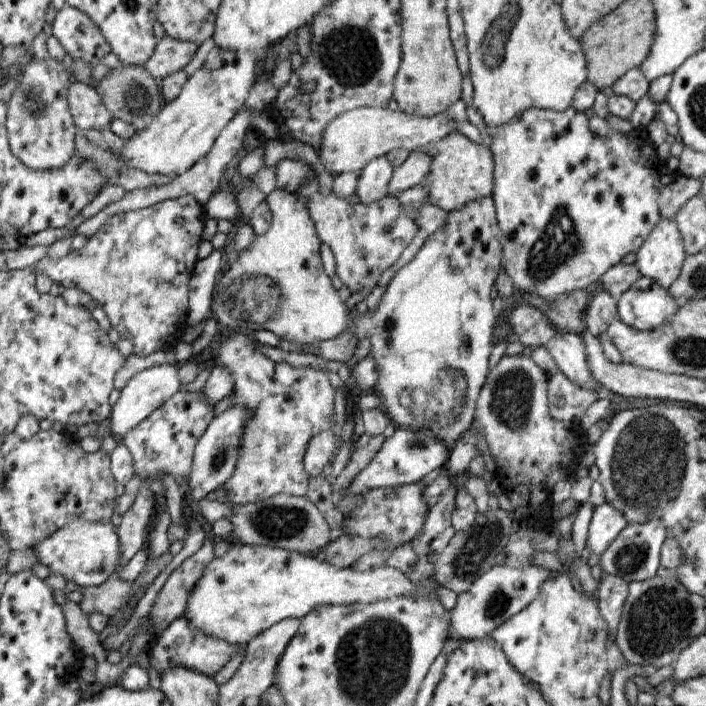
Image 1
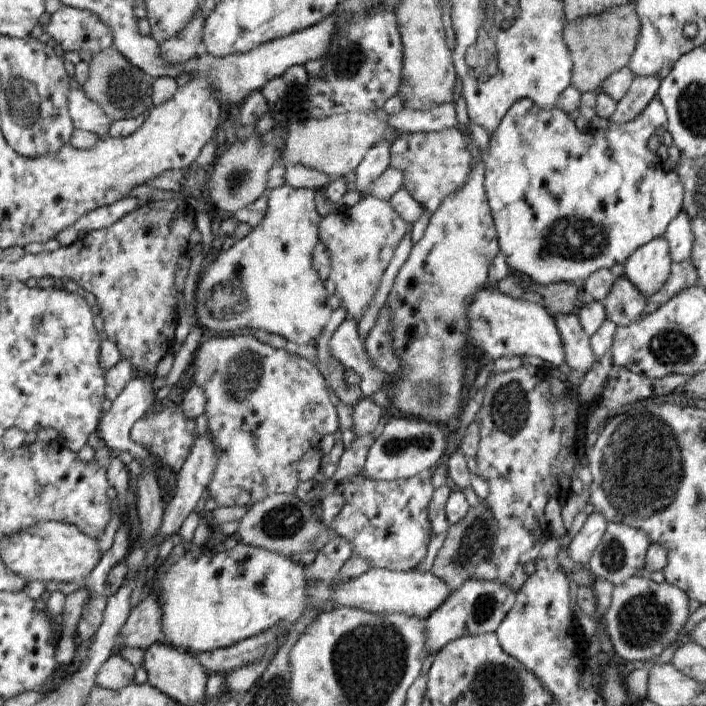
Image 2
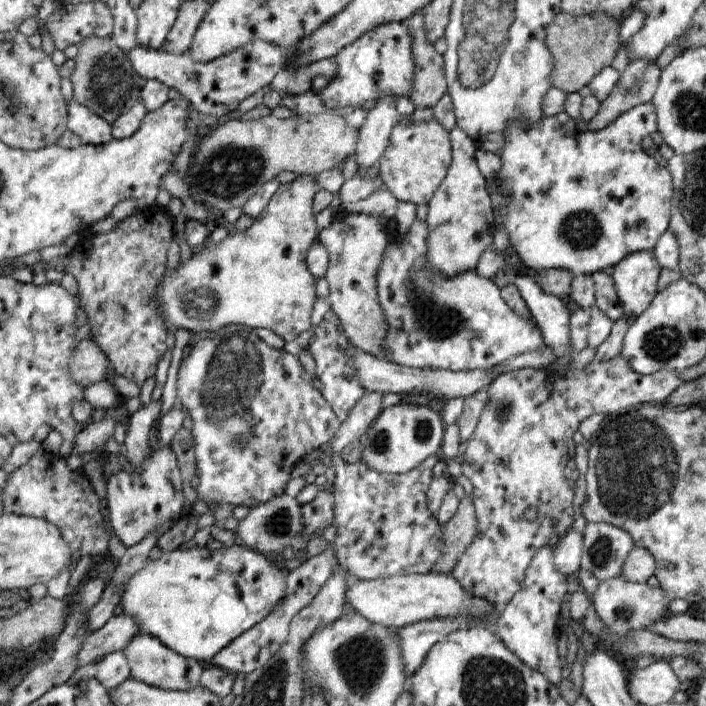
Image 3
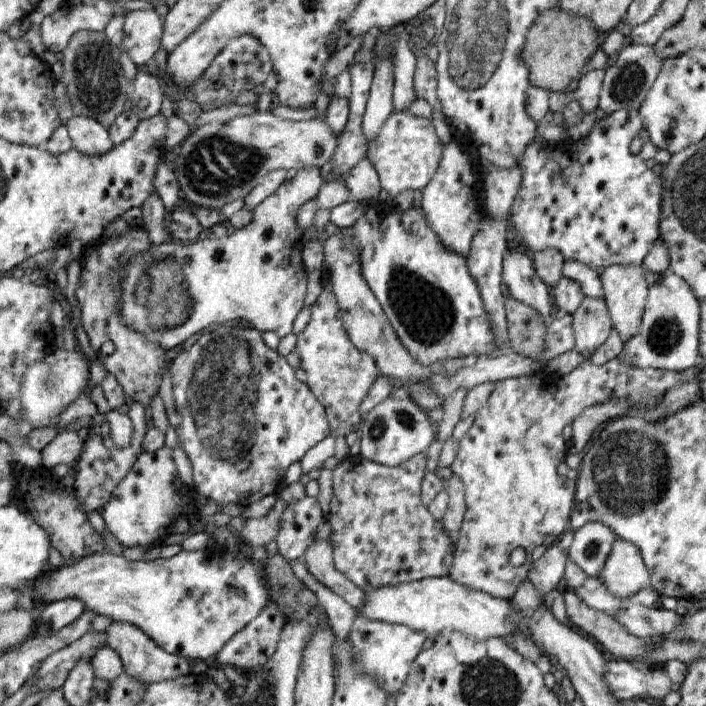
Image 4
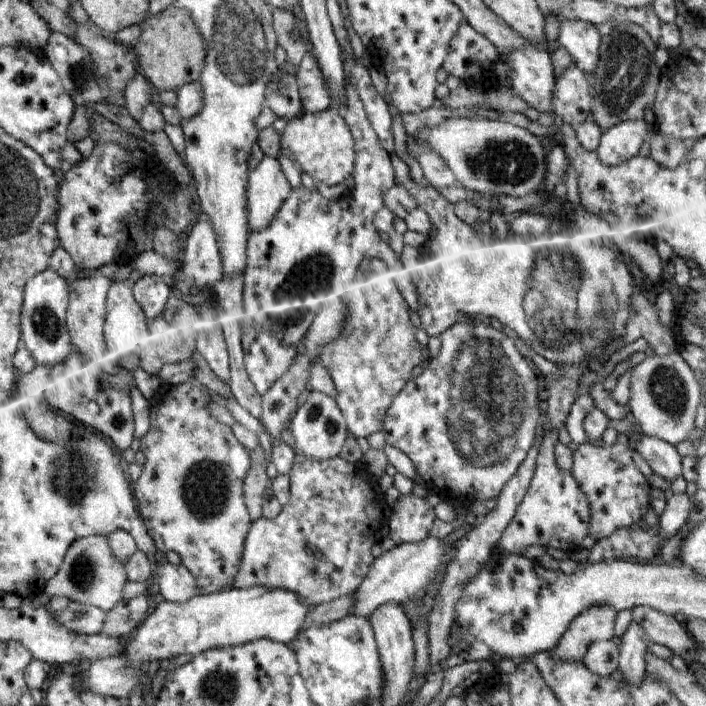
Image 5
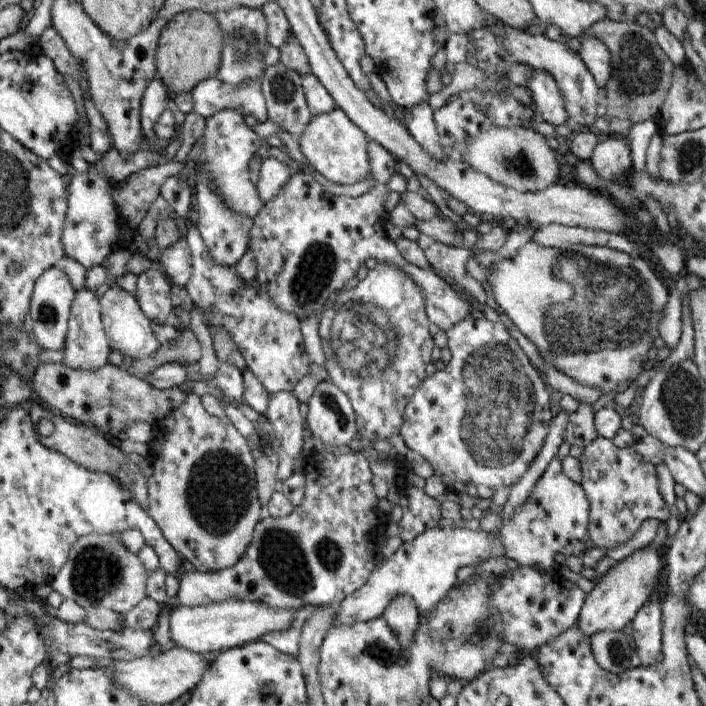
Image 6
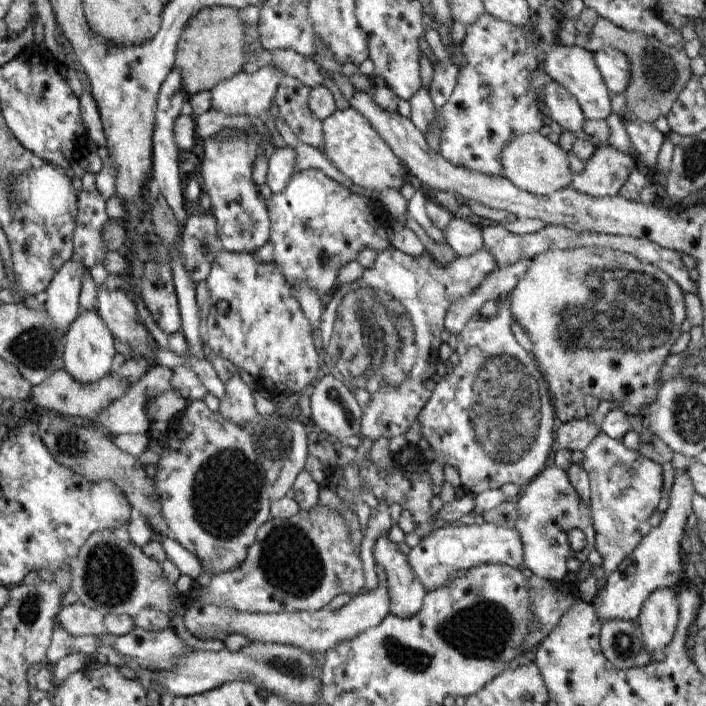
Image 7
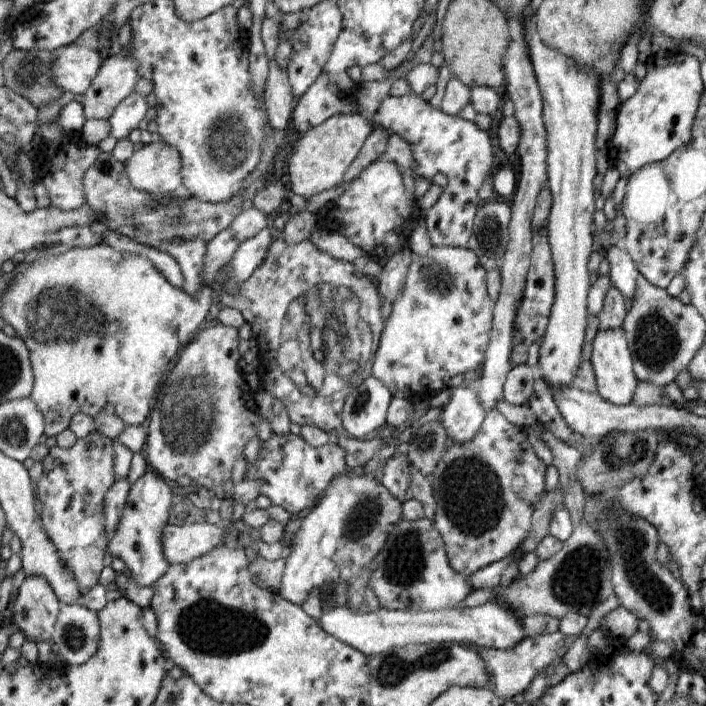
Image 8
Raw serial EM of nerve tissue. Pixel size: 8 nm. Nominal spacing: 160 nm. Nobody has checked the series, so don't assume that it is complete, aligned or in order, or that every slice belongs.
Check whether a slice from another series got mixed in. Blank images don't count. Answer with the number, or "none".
none

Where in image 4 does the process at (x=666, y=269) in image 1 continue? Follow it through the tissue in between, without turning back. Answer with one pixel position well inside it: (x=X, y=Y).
(x=626, y=291)

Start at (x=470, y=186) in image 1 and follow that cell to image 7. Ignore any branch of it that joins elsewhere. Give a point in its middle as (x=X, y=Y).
(x=351, y=143)

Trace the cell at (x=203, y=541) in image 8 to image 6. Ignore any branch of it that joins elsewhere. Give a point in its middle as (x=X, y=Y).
(x=426, y=569)

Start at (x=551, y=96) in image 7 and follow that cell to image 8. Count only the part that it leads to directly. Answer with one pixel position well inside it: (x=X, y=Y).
(x=133, y=109)

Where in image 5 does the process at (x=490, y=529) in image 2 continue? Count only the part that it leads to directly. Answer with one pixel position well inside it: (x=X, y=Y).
(x=255, y=483)

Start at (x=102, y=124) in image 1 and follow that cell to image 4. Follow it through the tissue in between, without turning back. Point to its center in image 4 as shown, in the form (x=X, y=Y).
(x=88, y=136)

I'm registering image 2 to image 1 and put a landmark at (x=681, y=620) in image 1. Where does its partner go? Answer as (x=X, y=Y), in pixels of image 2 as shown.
(x=681, y=620)

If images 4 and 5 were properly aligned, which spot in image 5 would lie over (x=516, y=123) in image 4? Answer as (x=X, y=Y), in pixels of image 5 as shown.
(x=192, y=122)

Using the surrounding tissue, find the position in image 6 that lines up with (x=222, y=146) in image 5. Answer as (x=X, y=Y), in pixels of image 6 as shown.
(x=219, y=147)

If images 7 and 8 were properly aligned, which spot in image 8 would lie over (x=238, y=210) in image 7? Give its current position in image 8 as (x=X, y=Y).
(x=467, y=210)

